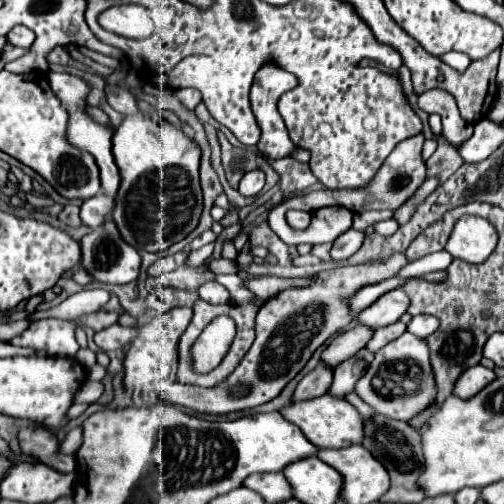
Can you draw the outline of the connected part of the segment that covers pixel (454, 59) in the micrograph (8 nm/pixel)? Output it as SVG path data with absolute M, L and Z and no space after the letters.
M459 52L441 54L441 56L439 56L439 60L441 60L441 62L445 62L447 66L455 68L455 70L461 70L461 72L465 72L465 70L467 70L467 66L471 64L471 60L469 60L469 58L465 58L465 56L463 56L463 54L459 54Z

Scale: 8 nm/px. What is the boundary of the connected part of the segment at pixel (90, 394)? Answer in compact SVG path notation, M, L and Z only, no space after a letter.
M85 382L83 388L77 392L75 402L87 402L93 404L103 394L103 382Z

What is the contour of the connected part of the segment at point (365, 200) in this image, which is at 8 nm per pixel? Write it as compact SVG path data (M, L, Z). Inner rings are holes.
M423 136L409 138L397 146L389 158L387 166L381 166L375 178L365 186L365 188L349 188L349 190L319 190L319 192L309 192L309 194L299 194L283 200L279 206L275 206L269 216L267 224L277 236L285 236L285 212L287 210L305 210L305 212L315 212L323 206L343 206L351 212L363 212L363 210L383 210L383 208L399 208L423 182L425 182L425 164L421 160L421 148L423 148Z

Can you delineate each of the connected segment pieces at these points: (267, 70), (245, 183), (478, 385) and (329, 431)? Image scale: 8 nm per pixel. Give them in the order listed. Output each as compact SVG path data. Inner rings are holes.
M265 64L257 74L255 74L255 80L253 80L253 86L251 86L251 92L249 92L249 100L251 100L251 110L253 110L253 116L261 128L261 138L257 142L257 148L259 152L269 158L269 160L279 160L279 158L285 158L289 156L295 146L291 144L289 136L287 136L287 128L281 120L281 116L277 116L277 100L283 92L287 90L293 90L295 88L295 74L289 74L273 64Z
M251 170L241 178L239 192L241 196L257 196L263 186L265 186L265 174L261 170Z
M477 364L473 368L467 368L455 382L455 388L453 388L453 394L459 396L459 398L471 398L475 396L477 392L481 392L483 386L487 386L489 382L495 380L495 372Z
M325 394L321 398L293 402L283 406L279 412L285 420L299 426L305 438L317 448L347 448L363 440L363 420L359 412L345 398L339 398L339 396Z

